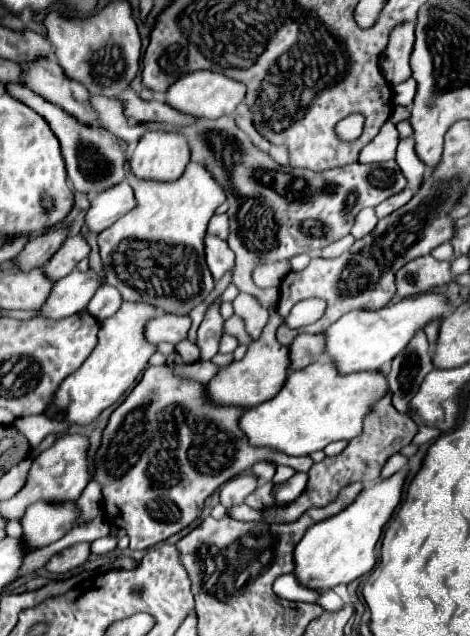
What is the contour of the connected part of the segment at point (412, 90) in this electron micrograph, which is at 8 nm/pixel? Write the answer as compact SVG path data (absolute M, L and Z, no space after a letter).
M408 78L406 82L394 86L394 104L412 106L414 96L416 96L416 82L412 78Z

